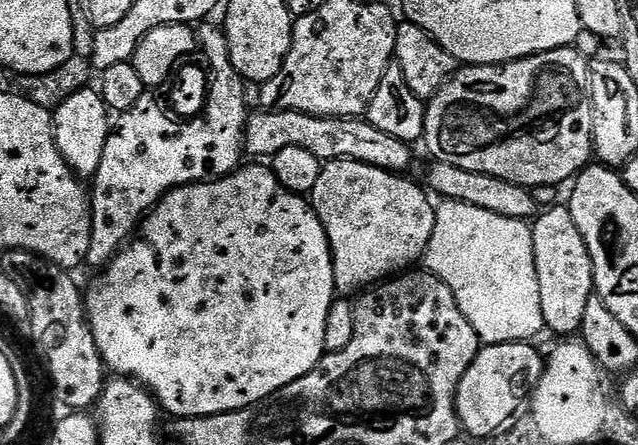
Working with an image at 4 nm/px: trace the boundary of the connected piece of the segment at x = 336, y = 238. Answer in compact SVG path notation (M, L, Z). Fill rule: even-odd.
M329 161L324 164L321 176L317 179L317 187L313 187L309 195L309 204L315 210L317 219L321 219L331 244L336 294L362 294L368 287L402 274L418 266L415 265L418 261L420 264L424 260L435 226L436 206L431 205L432 198L422 184L414 185L407 179L406 176L356 161Z

